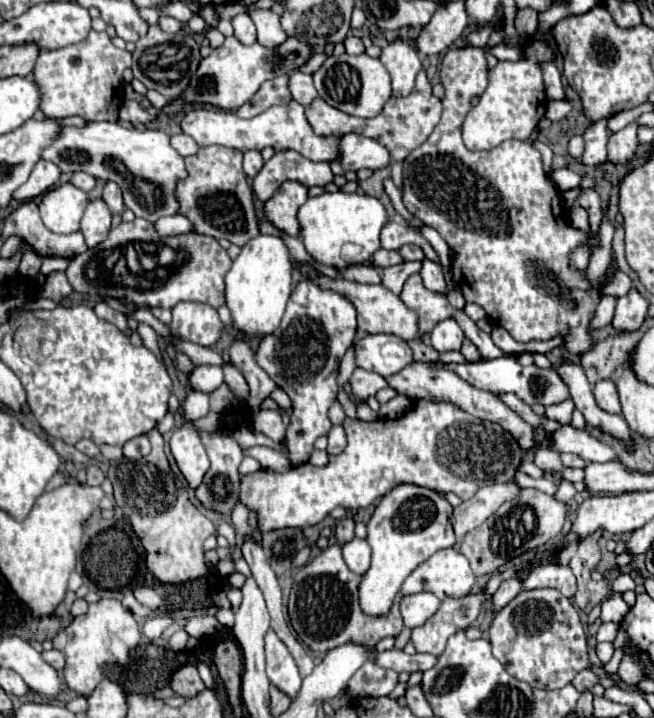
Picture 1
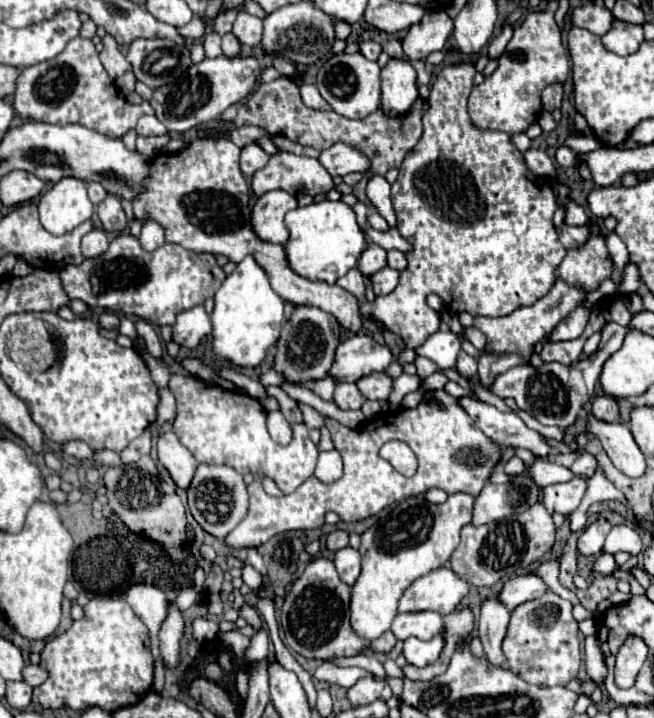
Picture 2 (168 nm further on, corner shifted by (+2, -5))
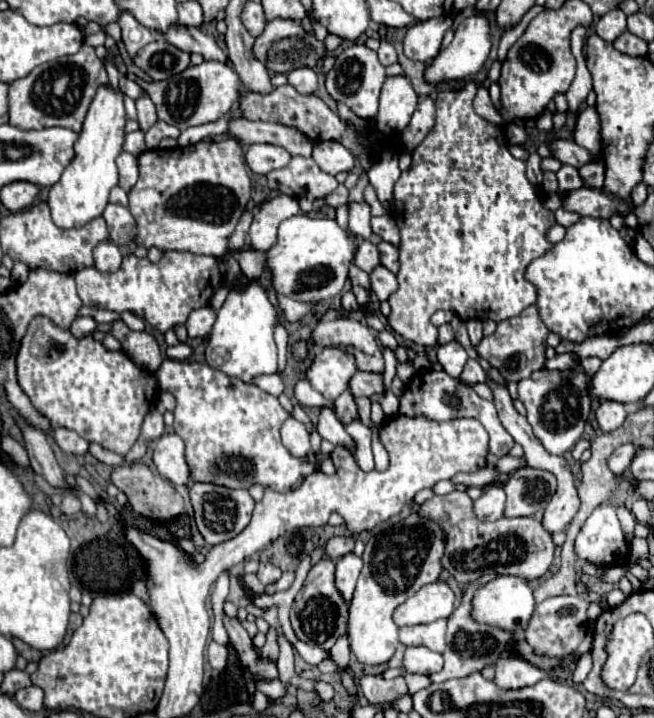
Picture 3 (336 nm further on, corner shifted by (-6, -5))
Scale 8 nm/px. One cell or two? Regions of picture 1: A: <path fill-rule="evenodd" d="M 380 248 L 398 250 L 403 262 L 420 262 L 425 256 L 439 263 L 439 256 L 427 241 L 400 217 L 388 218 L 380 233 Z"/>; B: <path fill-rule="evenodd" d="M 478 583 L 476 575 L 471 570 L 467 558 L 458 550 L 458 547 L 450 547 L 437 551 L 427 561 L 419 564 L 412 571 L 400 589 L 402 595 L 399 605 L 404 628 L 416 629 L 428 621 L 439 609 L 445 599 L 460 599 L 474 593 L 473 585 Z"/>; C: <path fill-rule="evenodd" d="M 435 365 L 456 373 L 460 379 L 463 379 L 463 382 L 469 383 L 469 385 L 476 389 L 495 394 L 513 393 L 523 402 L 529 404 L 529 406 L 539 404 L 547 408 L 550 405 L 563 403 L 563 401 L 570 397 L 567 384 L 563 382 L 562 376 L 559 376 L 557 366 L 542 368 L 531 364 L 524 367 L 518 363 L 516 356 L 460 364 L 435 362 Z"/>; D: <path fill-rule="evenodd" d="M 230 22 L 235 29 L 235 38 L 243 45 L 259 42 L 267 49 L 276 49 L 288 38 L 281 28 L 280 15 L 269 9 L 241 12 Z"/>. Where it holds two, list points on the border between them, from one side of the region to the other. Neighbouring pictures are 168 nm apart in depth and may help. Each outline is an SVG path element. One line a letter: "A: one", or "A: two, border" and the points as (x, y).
A: two, border (397, 249), (405, 243), (417, 244), (426, 255)
B: two, border (402, 596), (426, 591), (432, 593), (441, 601)
C: one
D: two, border (247, 11), (254, 23), (258, 41)

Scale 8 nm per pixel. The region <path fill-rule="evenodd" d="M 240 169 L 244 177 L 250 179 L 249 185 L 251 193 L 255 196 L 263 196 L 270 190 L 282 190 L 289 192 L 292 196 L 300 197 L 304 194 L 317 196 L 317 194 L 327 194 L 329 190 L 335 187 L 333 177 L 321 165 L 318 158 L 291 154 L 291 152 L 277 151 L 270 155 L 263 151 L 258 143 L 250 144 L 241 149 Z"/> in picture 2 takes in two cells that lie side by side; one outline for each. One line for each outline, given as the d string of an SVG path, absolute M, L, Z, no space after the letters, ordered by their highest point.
M258 143L250 144L241 149L240 169L244 177L251 179L257 170L261 170L267 165L270 154L266 154Z
M277 151L276 154L270 155L267 165L261 170L257 170L255 175L249 180L251 193L255 196L263 196L270 190L282 190L289 192L292 196L300 197L304 194L317 196L317 194L327 194L329 190L335 187L333 177L321 165L318 158L291 154L291 152Z

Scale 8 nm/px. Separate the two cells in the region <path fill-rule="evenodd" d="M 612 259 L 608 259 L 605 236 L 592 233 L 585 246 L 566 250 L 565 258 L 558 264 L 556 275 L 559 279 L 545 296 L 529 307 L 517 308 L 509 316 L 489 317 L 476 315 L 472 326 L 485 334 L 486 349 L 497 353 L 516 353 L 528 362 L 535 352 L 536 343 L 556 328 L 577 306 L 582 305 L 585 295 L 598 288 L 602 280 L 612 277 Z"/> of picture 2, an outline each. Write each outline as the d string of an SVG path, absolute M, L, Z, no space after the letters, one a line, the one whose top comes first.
M592 233L585 246L566 250L556 275L565 280L566 284L592 292L602 280L612 277L612 267L613 261L608 259L605 236Z
M558 279L553 288L545 296L529 307L517 308L509 316L489 317L476 315L473 317L472 326L485 334L487 340L486 349L497 353L516 353L528 362L535 352L536 343L540 343L544 336L556 328L559 322L567 317L577 306L582 305L585 295L582 287L566 284L565 280Z

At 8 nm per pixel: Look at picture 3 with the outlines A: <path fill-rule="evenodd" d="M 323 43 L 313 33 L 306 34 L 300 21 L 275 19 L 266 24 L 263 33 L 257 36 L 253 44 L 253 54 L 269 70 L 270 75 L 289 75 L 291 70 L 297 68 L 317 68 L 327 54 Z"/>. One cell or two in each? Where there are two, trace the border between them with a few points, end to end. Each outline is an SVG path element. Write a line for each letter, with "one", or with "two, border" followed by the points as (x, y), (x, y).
A: one

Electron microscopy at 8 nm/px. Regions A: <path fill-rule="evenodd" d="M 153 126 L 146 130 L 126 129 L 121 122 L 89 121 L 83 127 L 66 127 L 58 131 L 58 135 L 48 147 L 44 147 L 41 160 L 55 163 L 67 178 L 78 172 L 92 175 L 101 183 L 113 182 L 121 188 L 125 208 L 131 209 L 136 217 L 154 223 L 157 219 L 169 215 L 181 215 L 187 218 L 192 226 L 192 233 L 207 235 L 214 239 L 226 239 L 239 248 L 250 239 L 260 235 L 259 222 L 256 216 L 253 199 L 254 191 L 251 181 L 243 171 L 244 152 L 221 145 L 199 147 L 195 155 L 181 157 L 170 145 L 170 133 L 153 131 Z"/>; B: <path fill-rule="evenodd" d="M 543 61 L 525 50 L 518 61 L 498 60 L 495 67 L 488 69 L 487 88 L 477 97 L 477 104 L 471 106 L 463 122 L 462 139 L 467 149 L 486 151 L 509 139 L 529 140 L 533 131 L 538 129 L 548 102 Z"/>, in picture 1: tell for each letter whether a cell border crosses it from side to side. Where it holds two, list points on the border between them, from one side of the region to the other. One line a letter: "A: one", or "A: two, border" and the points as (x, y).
A: two, border (184, 158), (186, 175), (174, 185), (173, 195), (178, 205), (176, 213)
B: one

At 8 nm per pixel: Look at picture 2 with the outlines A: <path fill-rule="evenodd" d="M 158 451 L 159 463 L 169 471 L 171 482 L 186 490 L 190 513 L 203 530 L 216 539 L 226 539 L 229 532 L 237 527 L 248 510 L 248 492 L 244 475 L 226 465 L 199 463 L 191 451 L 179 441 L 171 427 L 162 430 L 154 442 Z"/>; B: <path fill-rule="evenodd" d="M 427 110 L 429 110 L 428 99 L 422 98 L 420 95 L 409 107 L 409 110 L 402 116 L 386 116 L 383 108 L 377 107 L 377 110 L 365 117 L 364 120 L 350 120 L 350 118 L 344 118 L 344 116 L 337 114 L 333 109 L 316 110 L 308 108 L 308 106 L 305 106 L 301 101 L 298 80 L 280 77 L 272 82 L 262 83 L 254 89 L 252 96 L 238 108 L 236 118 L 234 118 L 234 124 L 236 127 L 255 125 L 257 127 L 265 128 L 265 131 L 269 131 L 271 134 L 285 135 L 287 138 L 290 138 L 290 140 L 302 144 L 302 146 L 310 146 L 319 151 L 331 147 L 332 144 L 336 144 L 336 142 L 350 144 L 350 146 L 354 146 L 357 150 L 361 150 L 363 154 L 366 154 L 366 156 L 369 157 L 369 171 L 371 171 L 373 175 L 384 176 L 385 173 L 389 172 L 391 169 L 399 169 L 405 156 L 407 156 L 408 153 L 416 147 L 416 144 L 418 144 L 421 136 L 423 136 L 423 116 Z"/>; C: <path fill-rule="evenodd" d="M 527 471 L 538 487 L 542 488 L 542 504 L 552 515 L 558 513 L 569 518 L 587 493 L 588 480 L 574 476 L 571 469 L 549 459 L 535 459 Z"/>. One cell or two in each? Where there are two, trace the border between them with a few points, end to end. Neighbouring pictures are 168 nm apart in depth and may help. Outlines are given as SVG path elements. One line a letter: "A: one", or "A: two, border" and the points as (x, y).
A: two, border (200, 463), (193, 472), (193, 477), (186, 489)
B: one
C: two, border (574, 476), (567, 482), (553, 483), (542, 488)

